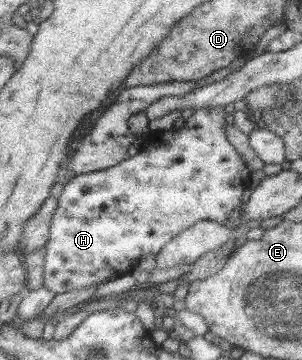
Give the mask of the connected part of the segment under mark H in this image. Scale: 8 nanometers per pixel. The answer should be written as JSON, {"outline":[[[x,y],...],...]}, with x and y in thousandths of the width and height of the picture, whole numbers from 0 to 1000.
{"outline":[[[742,297],[642,306],[589,356],[493,364],[467,422],[440,439],[348,472],[248,486],[215,511],[152,683],[146,797],[195,819],[331,792],[430,761],[467,711],[520,708],[593,644],[662,611],[738,625],[752,600],[808,558],[828,489],[808,444],[745,386],[738,322]]]}

